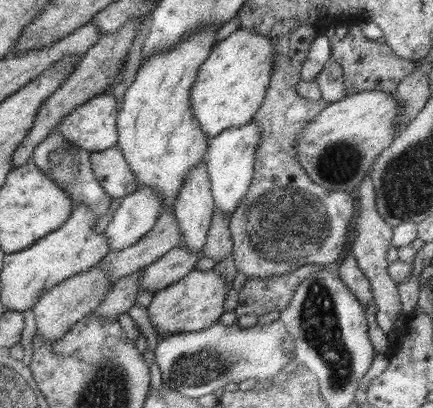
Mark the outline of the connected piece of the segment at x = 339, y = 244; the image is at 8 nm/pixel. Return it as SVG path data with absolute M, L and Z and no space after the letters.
M301 25L271 38L273 47L273 69L271 81L265 90L265 96L252 121L257 123L261 133L261 140L255 146L253 178L244 199L239 201L235 212L230 215L228 231L231 233L232 261L235 269L247 278L269 279L277 275L287 275L299 266L316 264L321 267L335 265L347 251L350 241L350 226L356 215L356 208L352 193L331 191L311 182L305 176L297 155L295 155L295 136L299 130L313 120L328 104L323 98L309 101L295 91L295 84L299 82L299 70L307 55L309 44L320 29L313 25Z

